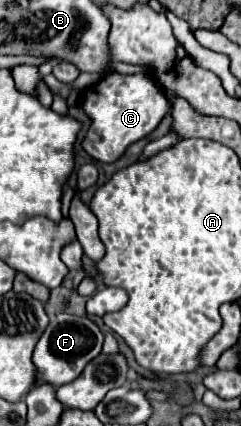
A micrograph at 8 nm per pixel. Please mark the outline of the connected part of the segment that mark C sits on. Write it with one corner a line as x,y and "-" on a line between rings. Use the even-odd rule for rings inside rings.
109,74
103,76
95,86
83,90
83,110
91,118
91,126
83,138
83,148
89,156
101,162
115,162
129,144
149,136
159,122
173,110
171,102
163,98
163,90
155,86
151,74

